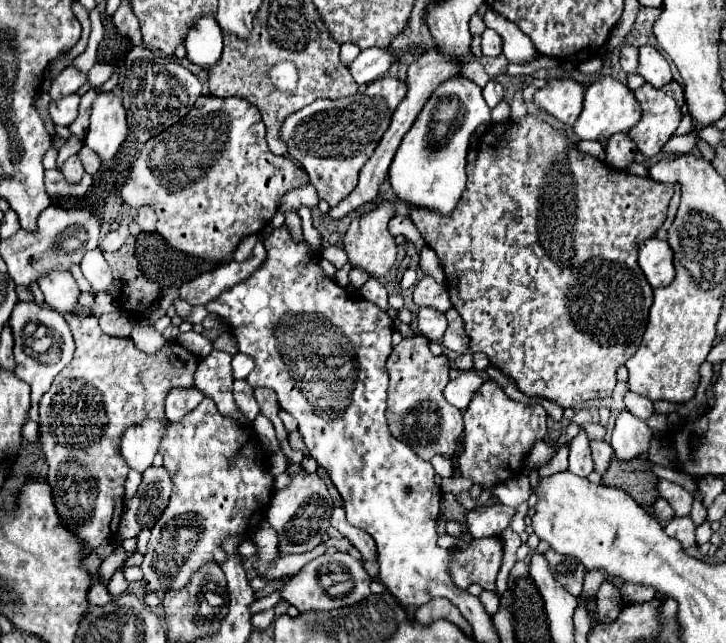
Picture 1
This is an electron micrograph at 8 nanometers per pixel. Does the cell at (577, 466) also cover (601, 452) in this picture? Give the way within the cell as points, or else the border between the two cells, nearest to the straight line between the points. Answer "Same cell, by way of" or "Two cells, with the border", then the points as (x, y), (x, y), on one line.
Two cells, with the border (589, 439), (589, 444), (591, 447), (591, 456), (594, 462), (594, 470)

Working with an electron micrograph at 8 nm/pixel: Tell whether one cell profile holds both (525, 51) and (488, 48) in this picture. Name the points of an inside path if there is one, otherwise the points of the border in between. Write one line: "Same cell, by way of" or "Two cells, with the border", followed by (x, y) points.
Two cells, with the border (487, 28), (493, 29), (494, 31), (496, 31), (496, 33), (498, 33), (498, 35), (500, 35), (500, 37), (502, 37), (503, 53)

